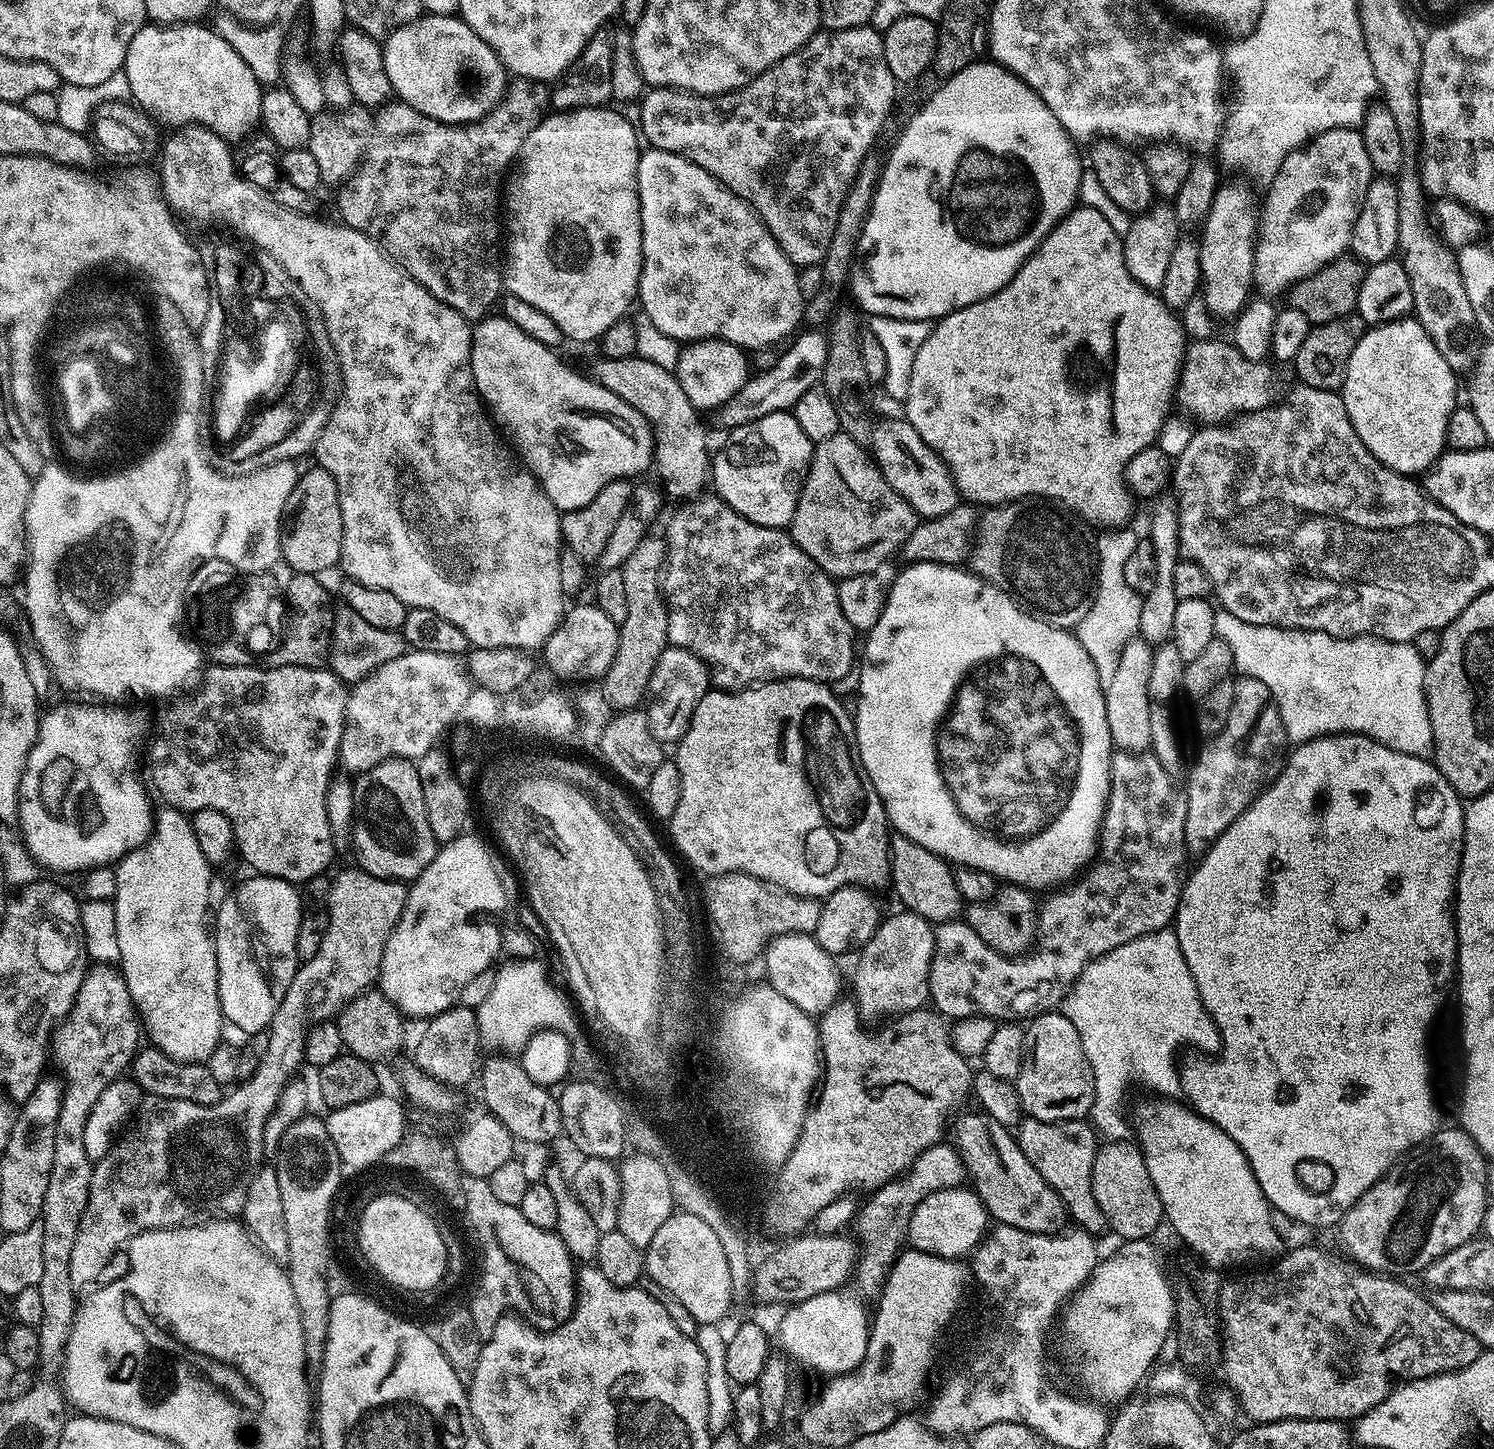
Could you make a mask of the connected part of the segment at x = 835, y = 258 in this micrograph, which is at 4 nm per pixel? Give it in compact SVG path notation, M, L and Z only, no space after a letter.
M870 151L866 154L866 158L862 158L862 166L858 166L858 174L842 202L842 210L838 210L838 226L834 226L834 238L830 238L830 250L825 254L820 264L822 290L818 290L818 294L814 294L814 298L807 300L804 305L804 320L807 323L812 323L809 325L827 325L837 311L835 308L836 303L840 300L840 295L845 295L848 278L852 274L852 262L856 254L856 247L862 238L862 230L866 226L866 218L872 209L876 187L880 185L880 176L884 172L884 160L876 155L875 151Z

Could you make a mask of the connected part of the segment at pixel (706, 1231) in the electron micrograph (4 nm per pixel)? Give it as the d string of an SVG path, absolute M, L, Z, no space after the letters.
M683 1210L673 1211L670 1218L666 1218L666 1222L662 1222L662 1226L658 1226L658 1230L653 1236L648 1237L648 1247L643 1253L644 1272L647 1279L658 1282L658 1286L662 1286L662 1290L666 1290L666 1294L674 1294L674 1298L678 1298L678 1302L682 1302L682 1306L686 1306L686 1310L690 1310L690 1314L694 1314L697 1325L701 1324L720 1324L723 1316L727 1314L728 1307L734 1304L732 1295L732 1283L730 1282L730 1266L726 1262L726 1250L722 1250L722 1242L718 1242L718 1234L714 1234L712 1225L708 1221L698 1218L698 1214L690 1214Z

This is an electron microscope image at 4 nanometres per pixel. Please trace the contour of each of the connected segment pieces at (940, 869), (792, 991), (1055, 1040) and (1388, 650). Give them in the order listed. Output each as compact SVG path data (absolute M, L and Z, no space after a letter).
M899 834L893 835L890 840L891 884L907 911L931 920L933 925L944 924L961 915L962 901L949 861L935 856L930 850L926 850L926 846L918 846L918 842Z
M795 932L785 936L775 936L769 941L762 953L764 972L768 975L767 983L782 998L794 1002L798 1010L808 1016L819 1017L829 1006L841 997L840 972L836 969L837 961L822 946L818 946L815 935L803 936Z
M1063 1011L1043 1012L1027 1021L1024 1028L1024 1061L1018 1078L1014 1081L1016 1092L1020 1095L1021 1109L1031 1119L1058 1122L1059 1120L1082 1120L1092 1111L1092 1103L1096 1097L1094 1090L1094 1070L1086 1058L1086 1050L1082 1050L1082 1038L1078 1038L1078 1030L1074 1030L1074 1022L1066 1018Z
M1220 610L1214 618L1214 626L1219 639L1225 640L1230 646L1232 663L1237 673L1258 678L1258 682L1264 683L1266 690L1274 698L1278 706L1278 714L1282 714L1282 726L1286 730L1289 741L1293 745L1305 744L1316 740L1320 736L1339 734L1341 732L1356 732L1360 736L1369 736L1386 746L1390 750L1410 754L1411 756L1431 757L1434 752L1434 730L1430 726L1430 714L1428 713L1428 700L1424 696L1424 670L1426 661L1418 654L1415 643L1399 644L1393 640L1379 640L1377 636L1331 636L1325 632L1303 632L1297 628L1275 628L1274 626L1258 626L1250 622L1242 622L1242 618L1234 618L1234 614Z

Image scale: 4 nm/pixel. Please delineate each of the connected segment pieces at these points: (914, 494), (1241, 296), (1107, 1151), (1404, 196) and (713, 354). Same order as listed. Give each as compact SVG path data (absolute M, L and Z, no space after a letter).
M897 418L889 422L888 428L873 427L870 454L886 482L910 502L917 517L933 520L942 514L950 514L950 510L961 503L962 495L952 471L933 448L922 442L918 430L914 430L908 420Z
M1221 183L1214 194L1210 214L1199 233L1200 283L1203 302L1213 317L1235 317L1248 303L1254 288L1252 271L1256 265L1258 237L1258 198L1244 184Z
M1125 1139L1104 1142L1097 1147L1092 1171L1094 1198L1106 1214L1109 1229L1120 1235L1121 1241L1147 1240L1155 1237L1156 1227L1165 1223L1162 1198L1150 1182L1150 1170L1146 1170L1143 1151Z
M1406 166L1400 172L1398 183L1398 256L1410 278L1412 312L1422 330L1430 334L1434 346L1446 358L1454 370L1468 364L1468 356L1460 347L1464 344L1464 332L1474 328L1476 315L1470 298L1466 298L1466 286L1462 286L1462 274L1456 265L1456 252L1437 235L1428 233L1424 225L1424 200L1426 193L1420 184L1417 169Z
M693 340L681 347L674 371L692 405L698 410L719 410L742 390L750 378L750 356L745 349L725 340Z

